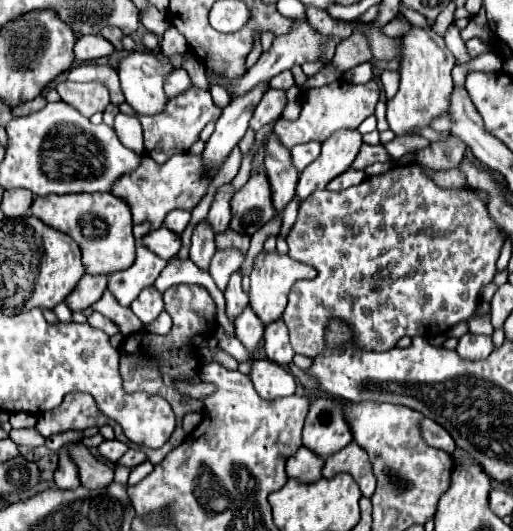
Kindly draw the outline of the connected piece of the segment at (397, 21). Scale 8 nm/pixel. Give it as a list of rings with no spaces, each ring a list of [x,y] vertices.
[[[393,18],[389,24],[381,28],[381,32],[389,38],[401,38],[409,30],[409,22],[405,18]]]

